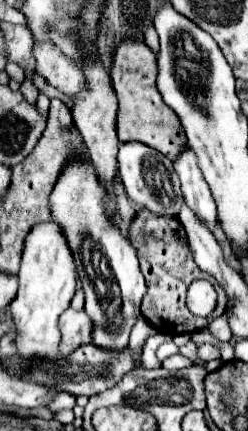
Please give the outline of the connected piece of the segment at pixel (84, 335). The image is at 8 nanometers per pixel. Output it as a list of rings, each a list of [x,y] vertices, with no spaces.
[[[71,307],[59,317],[59,331],[61,331],[61,345],[59,351],[71,353],[73,349],[77,349],[79,345],[89,343],[89,333],[91,333],[91,325],[89,325],[89,317],[85,315],[85,311],[73,311]]]

